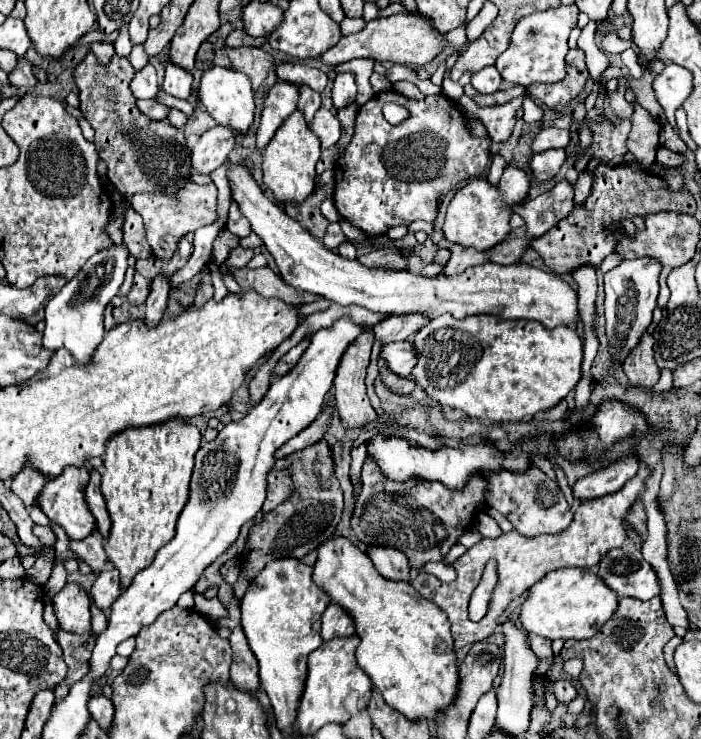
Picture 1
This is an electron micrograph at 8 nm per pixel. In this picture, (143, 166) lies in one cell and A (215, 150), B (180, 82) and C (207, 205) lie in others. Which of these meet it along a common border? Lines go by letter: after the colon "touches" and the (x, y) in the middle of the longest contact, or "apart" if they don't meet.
A: touches (189, 161)
B: apart
C: touches (159, 191)

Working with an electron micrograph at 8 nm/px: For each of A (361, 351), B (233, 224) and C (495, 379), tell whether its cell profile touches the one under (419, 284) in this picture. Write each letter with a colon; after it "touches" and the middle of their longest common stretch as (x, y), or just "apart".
A: apart
B: touches (243, 215)
C: touches (504, 318)

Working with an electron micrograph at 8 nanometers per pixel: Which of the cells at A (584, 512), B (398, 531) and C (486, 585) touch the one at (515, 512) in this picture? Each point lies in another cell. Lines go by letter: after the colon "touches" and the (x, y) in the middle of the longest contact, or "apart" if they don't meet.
A: touches (545, 533)
B: touches (485, 490)
C: apart

